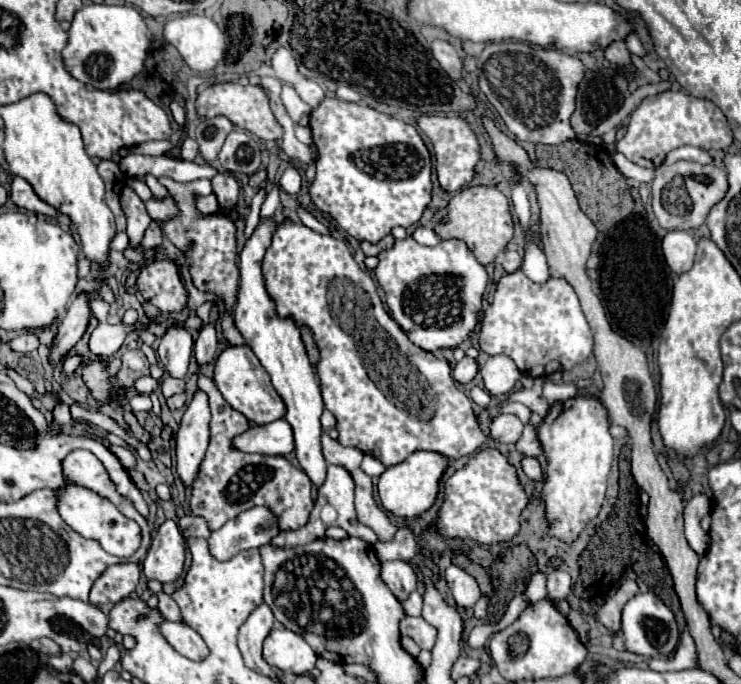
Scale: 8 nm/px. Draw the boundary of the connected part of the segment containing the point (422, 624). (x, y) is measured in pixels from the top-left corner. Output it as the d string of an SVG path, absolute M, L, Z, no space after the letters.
M404 616L400 620L400 634L412 638L420 648L424 650L432 650L434 640L436 640L436 632L434 628L424 620L424 618L414 618L414 616Z

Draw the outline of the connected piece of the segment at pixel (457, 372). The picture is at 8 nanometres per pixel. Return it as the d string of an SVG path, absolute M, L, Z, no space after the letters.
M464 356L460 362L456 362L456 366L454 366L454 370L452 370L452 378L454 378L456 382L460 382L460 384L468 384L468 382L476 376L476 372L478 372L476 360Z

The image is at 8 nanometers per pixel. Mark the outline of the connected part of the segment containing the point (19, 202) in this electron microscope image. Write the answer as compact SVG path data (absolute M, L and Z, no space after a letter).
M14 176L12 184L10 184L10 198L12 198L12 202L16 206L26 208L30 212L44 214L44 216L56 216L58 214L50 204L46 204L44 200L40 200L36 196L36 192L32 190L32 186L24 178L20 178L20 176Z

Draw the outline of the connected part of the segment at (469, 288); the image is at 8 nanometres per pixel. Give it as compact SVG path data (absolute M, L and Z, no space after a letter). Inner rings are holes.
M408 236L406 240L396 240L396 244L390 250L380 252L378 260L380 262L374 274L386 292L388 314L394 322L400 324L400 328L418 348L426 352L456 348L462 340L466 340L472 334L480 316L482 294L488 284L488 274L486 268L474 258L474 254L462 240L442 240L438 246L428 248L420 246L412 236Z

